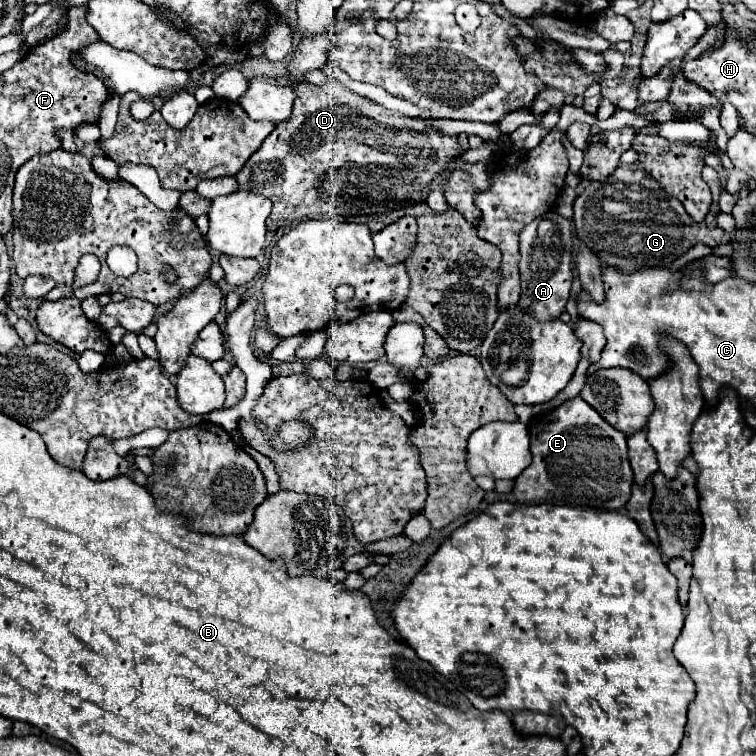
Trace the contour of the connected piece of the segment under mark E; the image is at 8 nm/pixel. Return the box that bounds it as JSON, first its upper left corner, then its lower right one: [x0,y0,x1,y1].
[513,397,633,509]

